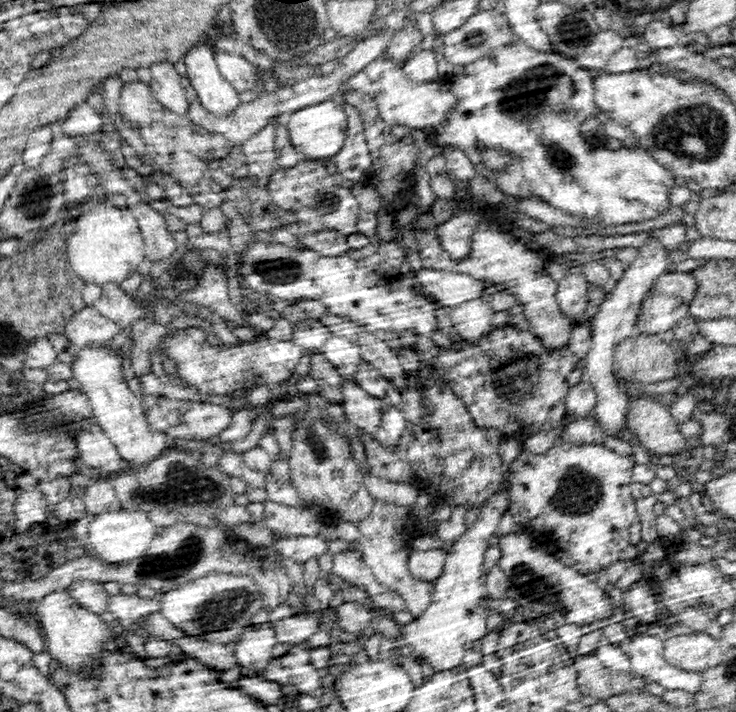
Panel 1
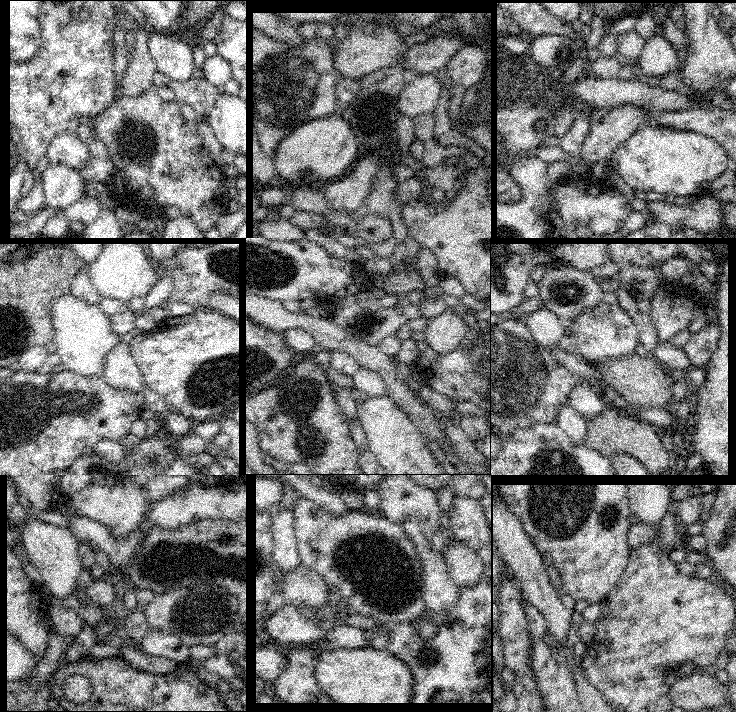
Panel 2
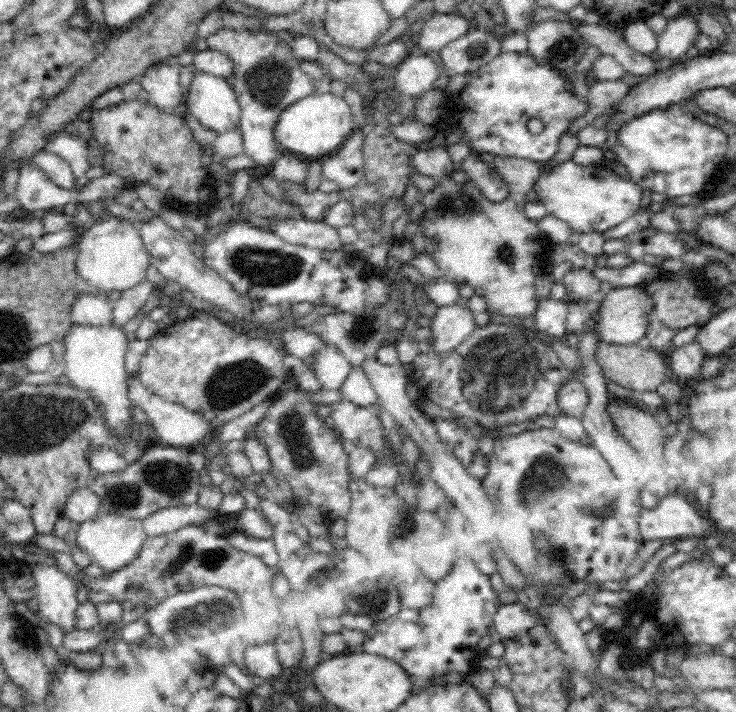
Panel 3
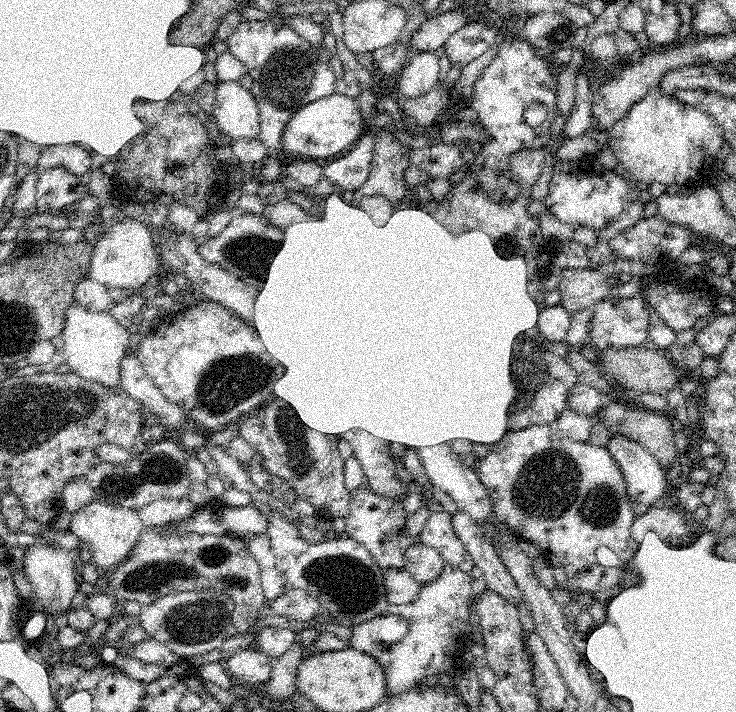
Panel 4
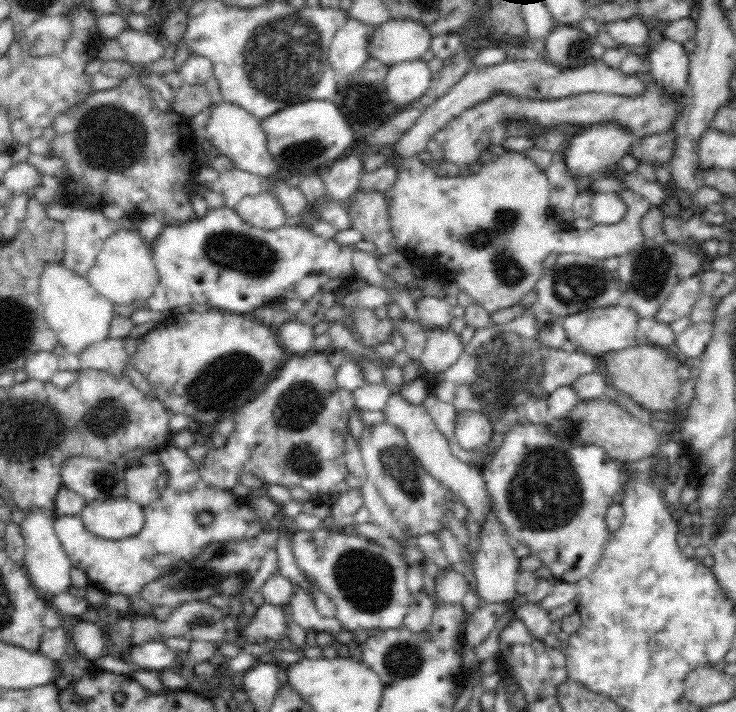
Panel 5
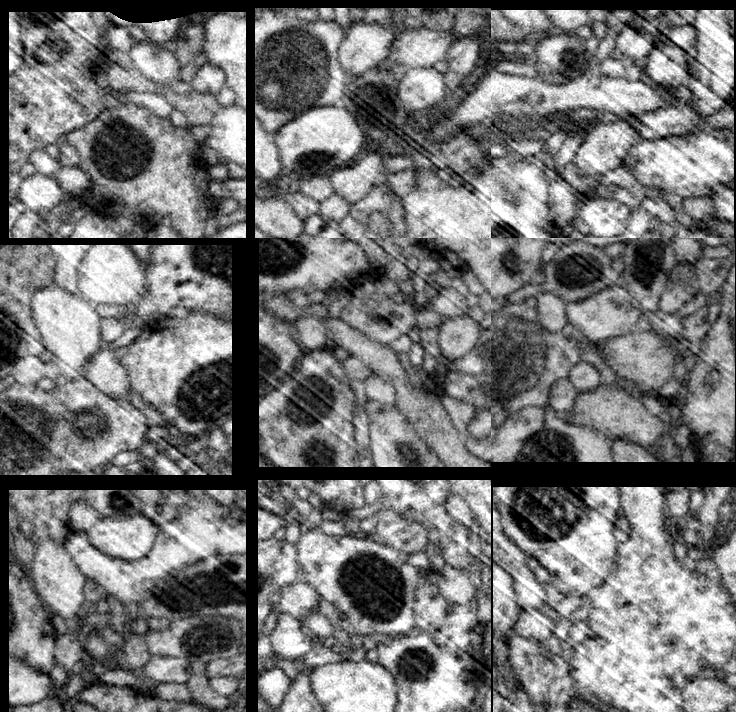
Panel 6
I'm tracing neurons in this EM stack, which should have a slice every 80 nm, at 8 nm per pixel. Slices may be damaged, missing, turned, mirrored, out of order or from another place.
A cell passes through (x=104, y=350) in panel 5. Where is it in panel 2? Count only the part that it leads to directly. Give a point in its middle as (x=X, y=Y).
(x=123, y=373)

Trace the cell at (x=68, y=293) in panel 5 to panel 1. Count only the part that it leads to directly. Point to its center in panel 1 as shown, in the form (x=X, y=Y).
(x=117, y=409)

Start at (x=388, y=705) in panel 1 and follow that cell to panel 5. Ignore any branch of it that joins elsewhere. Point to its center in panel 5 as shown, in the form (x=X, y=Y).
(x=348, y=693)

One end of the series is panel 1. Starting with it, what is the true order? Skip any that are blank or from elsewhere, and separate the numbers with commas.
1, 3, 4, 2, 6, 5

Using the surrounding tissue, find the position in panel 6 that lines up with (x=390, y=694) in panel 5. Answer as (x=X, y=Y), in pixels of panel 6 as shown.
(x=402, y=698)

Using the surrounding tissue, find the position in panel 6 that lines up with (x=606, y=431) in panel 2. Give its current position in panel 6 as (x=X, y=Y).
(x=601, y=407)

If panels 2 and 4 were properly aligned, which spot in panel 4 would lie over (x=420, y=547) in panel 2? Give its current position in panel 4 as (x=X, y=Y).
(x=386, y=557)

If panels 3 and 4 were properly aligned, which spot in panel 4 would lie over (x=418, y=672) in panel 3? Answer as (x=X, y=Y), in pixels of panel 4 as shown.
(x=402, y=665)

